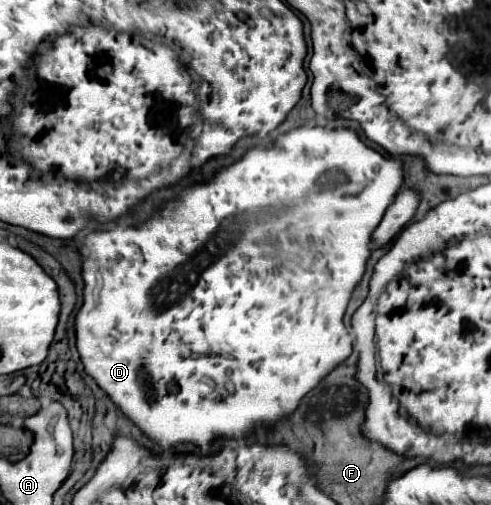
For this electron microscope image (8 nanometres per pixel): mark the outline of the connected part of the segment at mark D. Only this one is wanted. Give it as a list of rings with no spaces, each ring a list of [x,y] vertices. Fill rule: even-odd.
[[[297,127],[279,137],[269,149],[249,149],[241,161],[221,169],[209,183],[183,191],[177,201],[171,201],[163,211],[149,219],[143,229],[137,227],[137,237],[133,233],[135,227],[117,227],[111,231],[89,233],[85,237],[89,253],[83,261],[85,303],[77,317],[77,349],[81,353],[85,371],[111,397],[111,401],[117,403],[121,411],[163,449],[171,449],[175,443],[183,441],[191,441],[203,449],[215,437],[245,437],[259,425],[277,423],[281,417],[293,413],[299,405],[299,399],[303,399],[305,393],[311,391],[335,365],[351,355],[351,337],[343,325],[347,299],[351,299],[351,293],[365,271],[365,261],[371,251],[371,233],[383,219],[383,213],[397,195],[401,183],[401,163],[395,157],[383,157],[375,149],[369,149],[353,129]],[[332,175],[344,175],[346,181],[331,181]],[[167,281],[169,295],[161,295],[161,287],[167,287]],[[201,349],[205,353],[203,357],[183,357],[185,351],[201,353]]]

